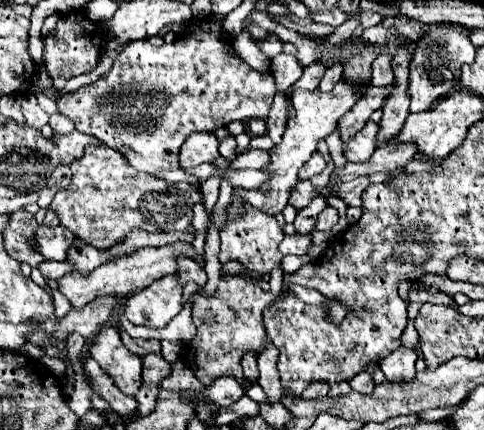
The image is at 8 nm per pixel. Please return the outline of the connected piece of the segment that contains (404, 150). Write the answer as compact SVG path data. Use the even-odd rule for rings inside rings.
M390 138L385 146L374 151L368 162L362 162L362 164L348 162L338 178L342 182L350 182L358 176L370 176L370 174L382 172L382 170L396 170L396 168L406 166L414 154L416 154L414 142L402 144L398 138Z

